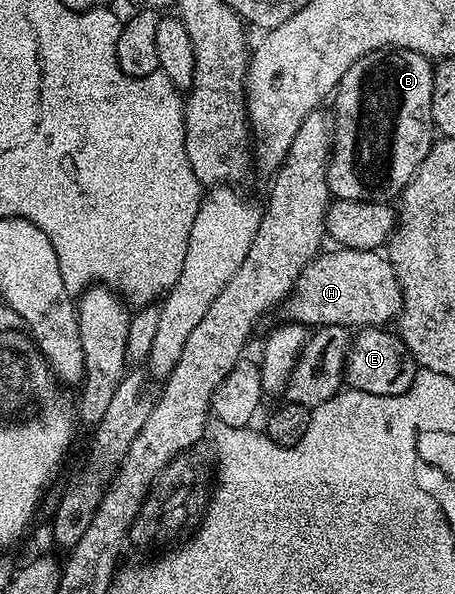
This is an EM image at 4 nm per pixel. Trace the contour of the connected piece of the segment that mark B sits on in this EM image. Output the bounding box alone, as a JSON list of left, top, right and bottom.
[326,49,436,201]

